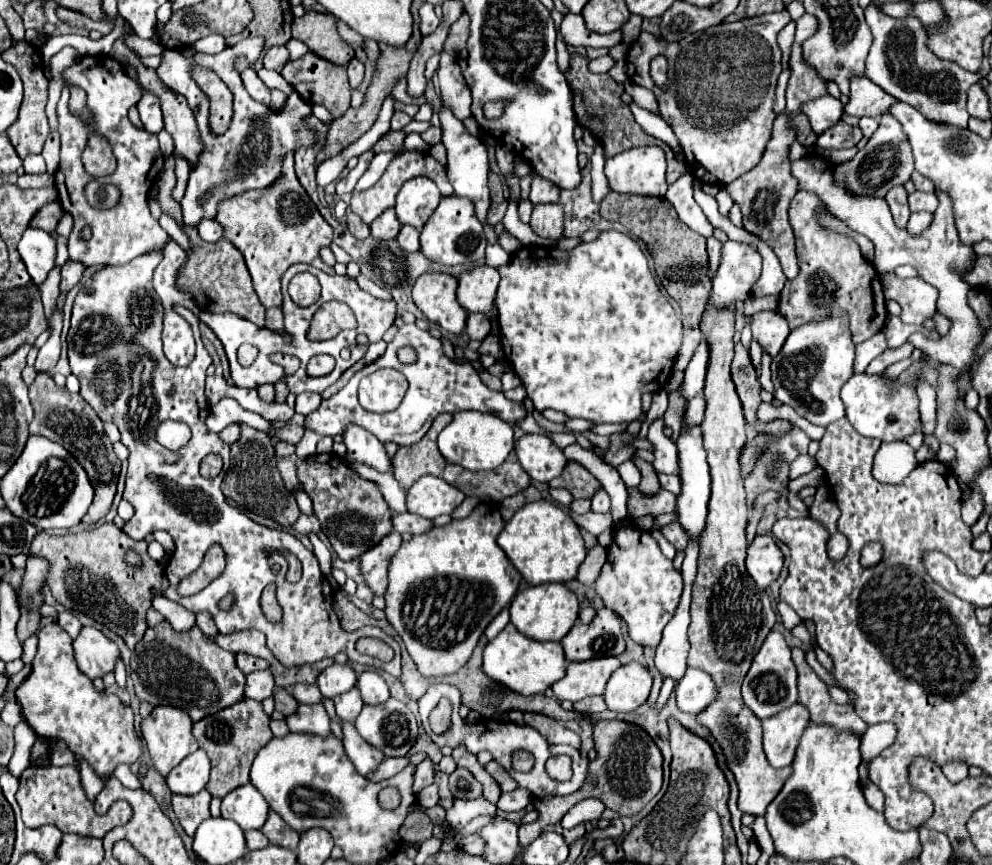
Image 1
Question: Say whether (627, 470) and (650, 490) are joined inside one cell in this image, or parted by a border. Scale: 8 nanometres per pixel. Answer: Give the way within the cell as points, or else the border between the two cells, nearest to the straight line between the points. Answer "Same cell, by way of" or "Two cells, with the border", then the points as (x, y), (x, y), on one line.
Two cells, with the border (632, 459), (632, 462), (636, 465), (636, 468), (638, 468), (641, 474), (641, 480), (638, 487)

